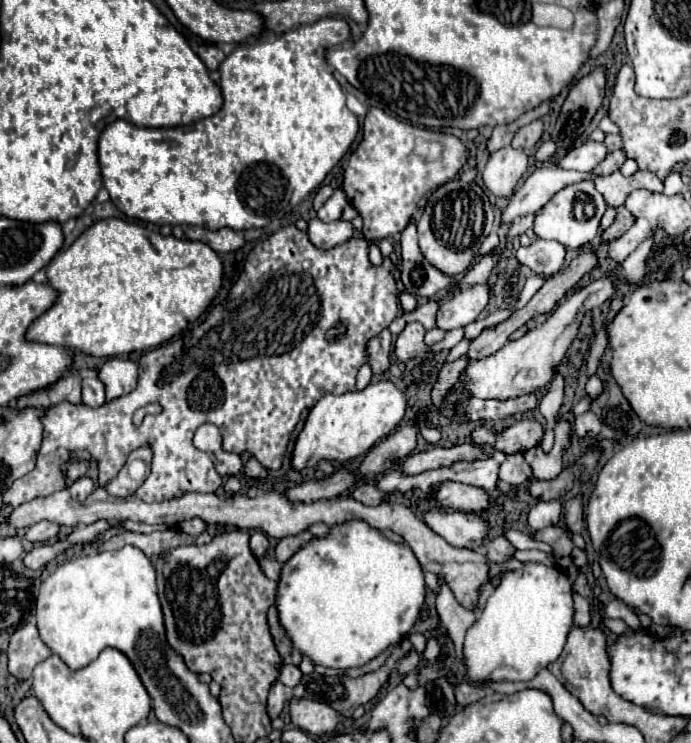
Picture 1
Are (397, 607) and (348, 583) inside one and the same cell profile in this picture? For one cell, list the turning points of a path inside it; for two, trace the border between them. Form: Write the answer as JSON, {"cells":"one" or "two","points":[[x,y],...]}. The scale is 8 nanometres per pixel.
{"cells":"one","points":[[370,600]]}

